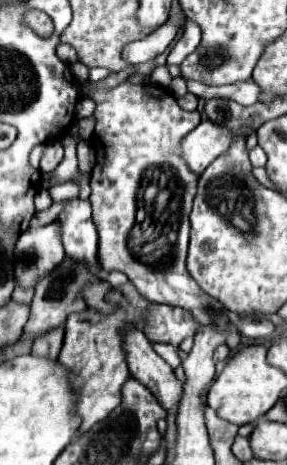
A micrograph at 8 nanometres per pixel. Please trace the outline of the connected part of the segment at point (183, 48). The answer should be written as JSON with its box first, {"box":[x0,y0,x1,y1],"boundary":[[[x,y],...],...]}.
{"box":[167,21,201,65],"boundary":[[[187,21],[185,27],[183,27],[181,39],[175,43],[175,47],[171,49],[171,53],[169,53],[169,57],[167,57],[167,65],[181,65],[183,59],[199,45],[199,41],[201,41],[199,27],[197,27],[195,23]]]}

